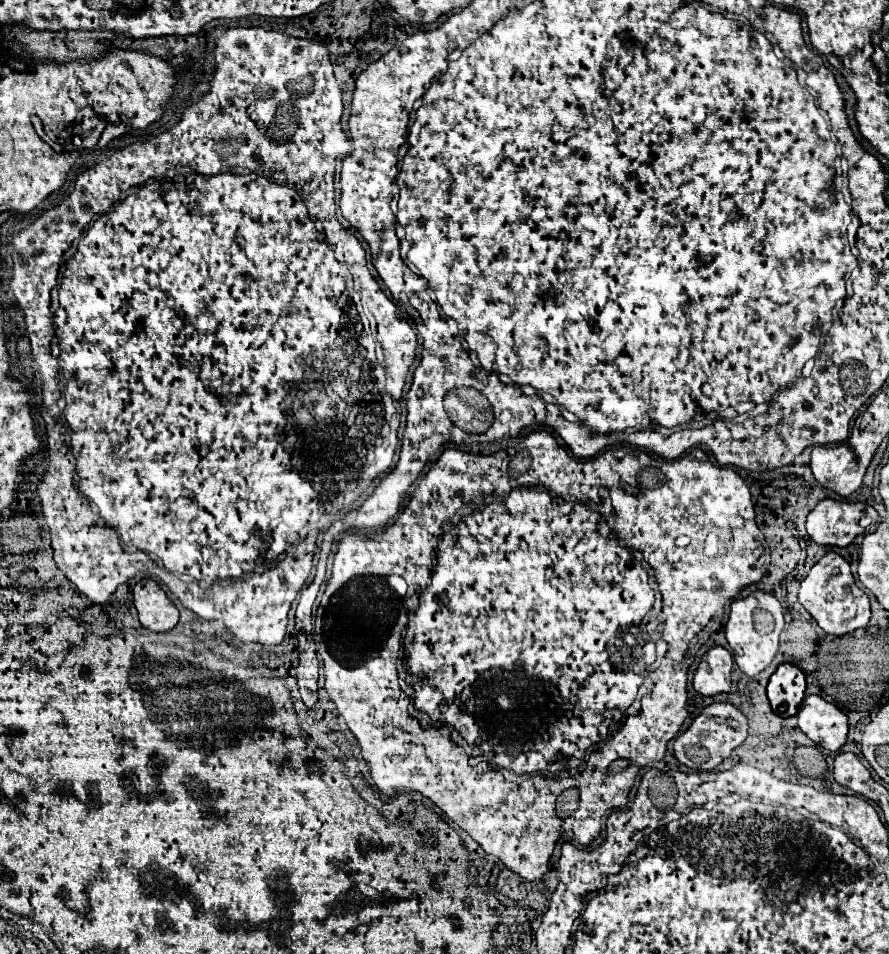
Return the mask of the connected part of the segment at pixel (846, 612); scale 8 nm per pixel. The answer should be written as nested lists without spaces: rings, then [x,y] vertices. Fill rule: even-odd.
[[[827,552],[809,570],[807,578],[801,582],[801,588],[799,588],[799,602],[817,620],[817,624],[827,634],[833,634],[833,636],[843,636],[843,634],[849,634],[857,628],[865,628],[871,618],[867,594],[855,584],[849,562],[837,552]]]

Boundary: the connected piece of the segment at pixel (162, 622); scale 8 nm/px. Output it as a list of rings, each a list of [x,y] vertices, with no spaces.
[[[143,578],[133,588],[139,622],[151,632],[167,632],[177,626],[179,610],[153,578]]]

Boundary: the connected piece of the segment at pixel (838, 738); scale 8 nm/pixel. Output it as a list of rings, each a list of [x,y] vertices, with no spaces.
[[[817,694],[803,698],[797,720],[803,734],[807,734],[817,746],[829,752],[837,752],[847,742],[847,714],[839,706],[823,700]]]

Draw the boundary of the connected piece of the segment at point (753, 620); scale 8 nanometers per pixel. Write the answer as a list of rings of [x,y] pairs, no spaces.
[[[755,590],[751,596],[735,598],[731,602],[729,620],[725,626],[727,642],[733,652],[733,658],[743,674],[757,676],[761,670],[765,670],[779,648],[779,634],[783,631],[785,618],[783,607],[779,600],[763,590]]]

